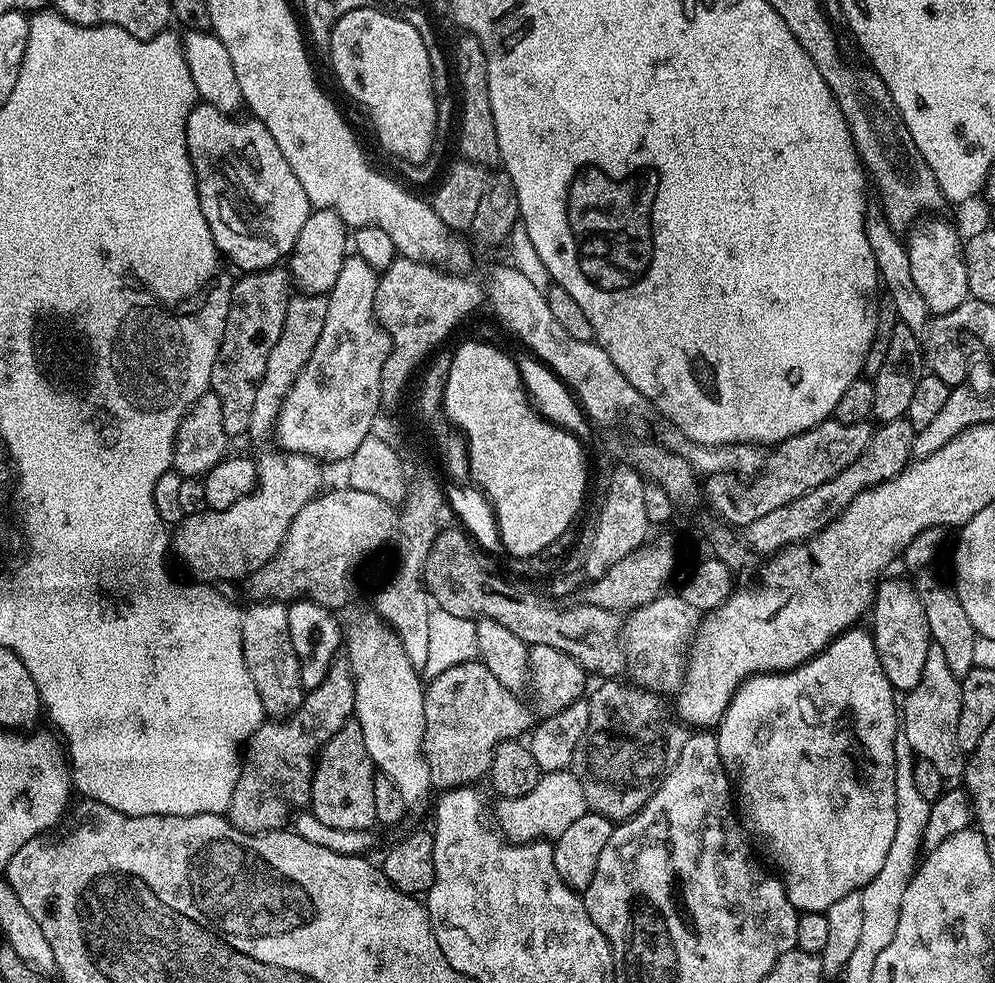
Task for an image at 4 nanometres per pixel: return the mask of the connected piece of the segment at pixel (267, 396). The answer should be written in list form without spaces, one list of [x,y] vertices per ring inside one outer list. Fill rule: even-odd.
[[[296,294],[289,299],[286,322],[282,322],[282,334],[278,334],[278,342],[274,342],[274,350],[270,350],[270,358],[266,358],[266,374],[262,374],[262,382],[258,382],[258,394],[254,398],[254,411],[250,414],[247,431],[249,437],[260,440],[275,429],[283,400],[318,343],[322,326],[325,325],[326,308],[327,302],[322,296]]]

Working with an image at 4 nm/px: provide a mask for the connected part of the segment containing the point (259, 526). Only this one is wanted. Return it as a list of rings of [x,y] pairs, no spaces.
[[[273,450],[264,452],[256,460],[256,486],[253,492],[246,494],[246,498],[238,498],[234,506],[226,506],[226,510],[203,510],[196,512],[192,517],[181,519],[174,535],[170,540],[170,548],[190,571],[195,579],[200,582],[220,582],[216,580],[244,580],[247,581],[282,546],[286,534],[290,530],[290,522],[298,518],[298,510],[315,500],[321,491],[320,468],[313,457],[302,453]]]

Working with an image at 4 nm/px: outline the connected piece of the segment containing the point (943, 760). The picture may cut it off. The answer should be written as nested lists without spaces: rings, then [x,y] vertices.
[[[932,644],[926,650],[926,663],[922,666],[922,682],[914,686],[902,700],[902,736],[909,748],[921,760],[927,760],[945,781],[963,777],[965,753],[960,751],[956,731],[958,714],[962,710],[960,680],[950,670],[942,646]]]

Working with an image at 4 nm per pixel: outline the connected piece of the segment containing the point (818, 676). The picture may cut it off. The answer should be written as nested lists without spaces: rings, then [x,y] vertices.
[[[867,627],[849,628],[837,640],[831,640],[813,660],[799,664],[791,672],[769,672],[745,680],[739,690],[732,695],[730,706],[719,722],[716,741],[718,754],[722,758],[725,770],[728,771],[728,778],[734,789],[735,799],[738,801],[738,819],[749,841],[759,851],[761,848],[768,855],[767,863],[778,873],[786,894],[797,912],[827,913],[828,908],[834,906],[834,902],[838,902],[838,898],[846,898],[846,894],[860,892],[871,885],[868,883],[883,870],[888,856],[893,855],[894,830],[898,830],[896,793],[898,696],[886,678],[886,670],[882,670],[882,662],[878,662],[878,650]]]

